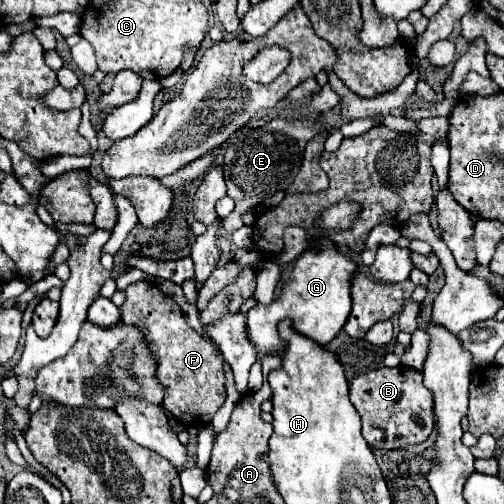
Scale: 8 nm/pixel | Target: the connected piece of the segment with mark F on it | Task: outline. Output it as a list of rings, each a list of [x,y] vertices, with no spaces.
[[[138,281],[128,285],[126,301],[120,307],[120,313],[122,321],[138,325],[152,345],[150,349],[158,361],[158,377],[166,387],[162,407],[166,407],[168,413],[172,413],[172,417],[180,423],[196,429],[206,427],[224,403],[226,373],[224,359],[218,349],[186,323],[180,305],[154,283]]]

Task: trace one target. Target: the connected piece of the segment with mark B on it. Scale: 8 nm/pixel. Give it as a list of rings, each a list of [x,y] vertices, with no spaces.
[[[398,365],[394,369],[384,367],[376,369],[364,375],[358,375],[350,383],[350,401],[356,407],[356,411],[362,417],[362,435],[372,447],[384,447],[384,449],[394,449],[394,447],[410,447],[426,441],[430,433],[434,431],[434,393],[426,389],[422,373],[416,373],[416,369],[408,369],[404,365]]]

